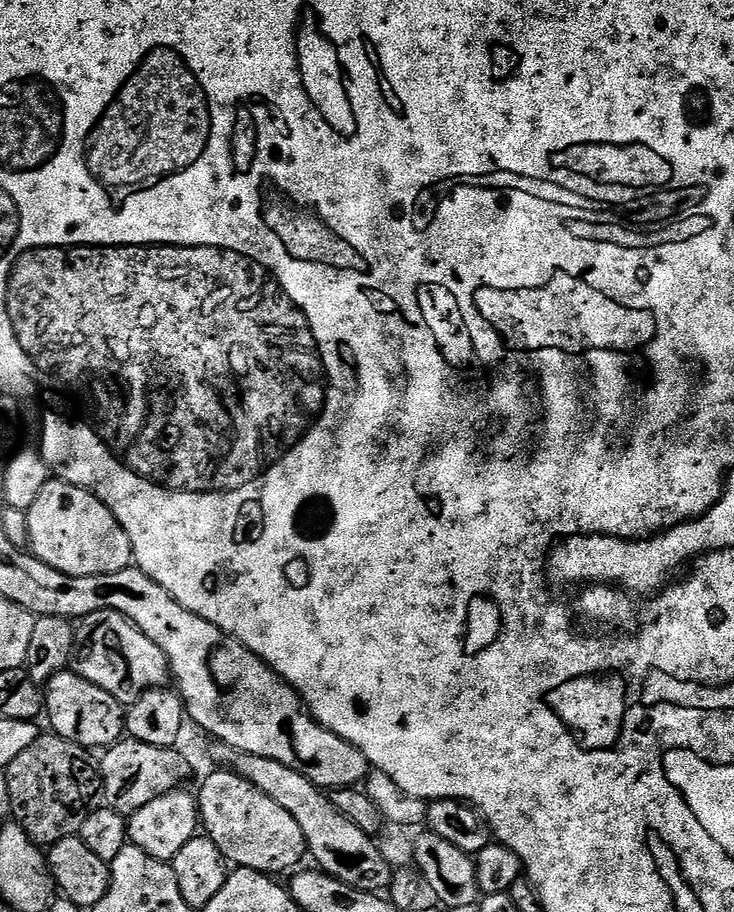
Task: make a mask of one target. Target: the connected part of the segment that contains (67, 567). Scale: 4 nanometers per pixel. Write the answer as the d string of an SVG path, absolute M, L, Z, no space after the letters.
M52 478L46 488L47 484L32 508L27 509L31 555L46 566L54 566L54 570L62 570L62 574L75 576L114 574L133 563L126 530L95 492L59 478Z

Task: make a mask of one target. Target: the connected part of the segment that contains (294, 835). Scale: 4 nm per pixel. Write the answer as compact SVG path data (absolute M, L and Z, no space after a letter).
M220 770L224 772L212 772L209 774L208 777L204 780L204 785L201 786L200 792L198 791L198 807L200 809L200 824L202 825L203 831L206 833L206 835L212 839L214 842L214 846L218 846L218 850L222 850L222 854L224 855L224 859L228 861L229 865L235 866L236 868L249 868L250 870L254 870L255 872L266 872L269 874L277 874L276 872L284 872L287 870L287 868L295 869L297 866L295 864L300 864L303 862L303 860L306 860L306 853L308 851L308 847L306 846L306 838L302 834L302 829L299 828L298 822L294 822L294 814L289 814L287 810L282 810L282 806L278 806L278 802L274 802L274 798L266 798L266 794L262 794L262 790L258 790L256 787L251 784L246 778L242 778L237 774L235 770Z

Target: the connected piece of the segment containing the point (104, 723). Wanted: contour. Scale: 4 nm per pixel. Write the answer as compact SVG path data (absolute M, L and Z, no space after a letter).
M65 670L50 677L43 694L44 712L55 735L89 750L107 750L125 735L125 705L74 670Z

